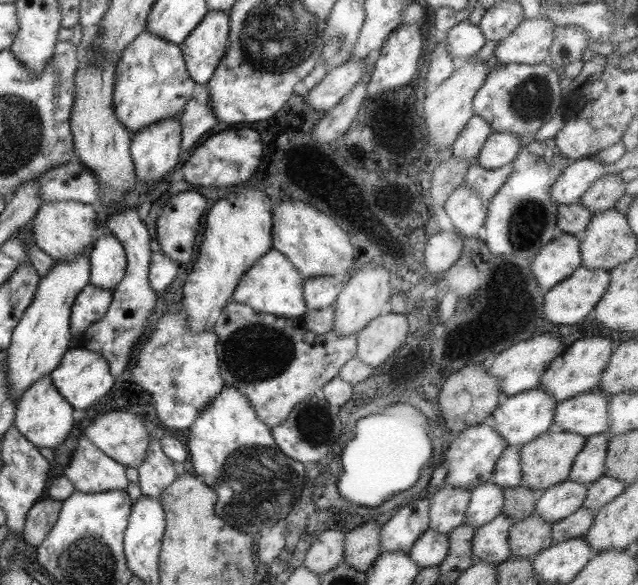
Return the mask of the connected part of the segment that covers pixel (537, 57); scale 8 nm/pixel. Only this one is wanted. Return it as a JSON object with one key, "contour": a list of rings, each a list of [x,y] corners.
{"contour":[[[546,18],[523,20],[494,49],[498,63],[539,64],[547,61],[555,25]]]}

